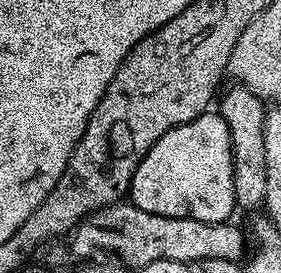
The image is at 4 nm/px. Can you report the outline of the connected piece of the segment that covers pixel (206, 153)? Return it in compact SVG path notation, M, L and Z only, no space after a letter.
M208 111L181 127L165 131L165 135L161 135L161 139L157 139L157 143L153 143L153 147L149 147L147 154L139 161L137 171L133 171L129 201L154 215L192 217L205 223L231 221L231 212L237 209L233 191L233 155L229 127L225 127L221 114Z

